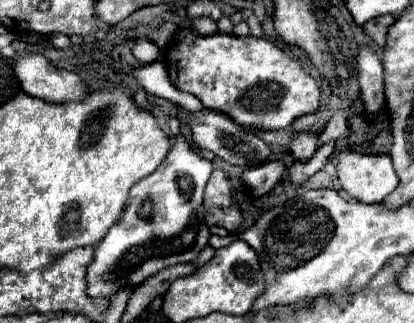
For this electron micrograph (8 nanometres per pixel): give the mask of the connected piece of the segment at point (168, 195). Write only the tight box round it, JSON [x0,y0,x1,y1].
[86,136,212,298]

